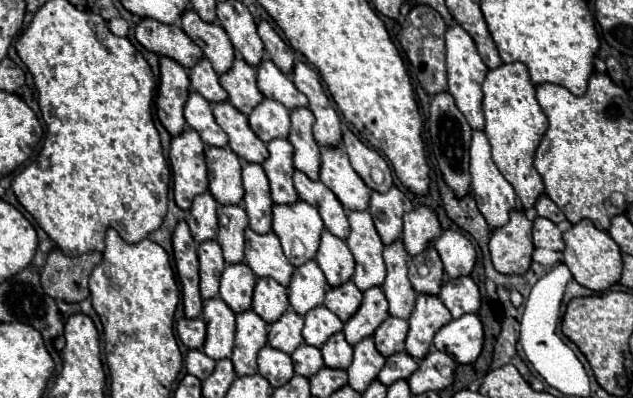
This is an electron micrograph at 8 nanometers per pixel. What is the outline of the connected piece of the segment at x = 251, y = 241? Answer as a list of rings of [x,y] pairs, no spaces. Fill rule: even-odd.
[[[246,228],[246,264],[258,278],[274,278],[278,284],[288,286],[294,266],[282,252],[282,244],[274,232],[256,234],[254,230]]]

